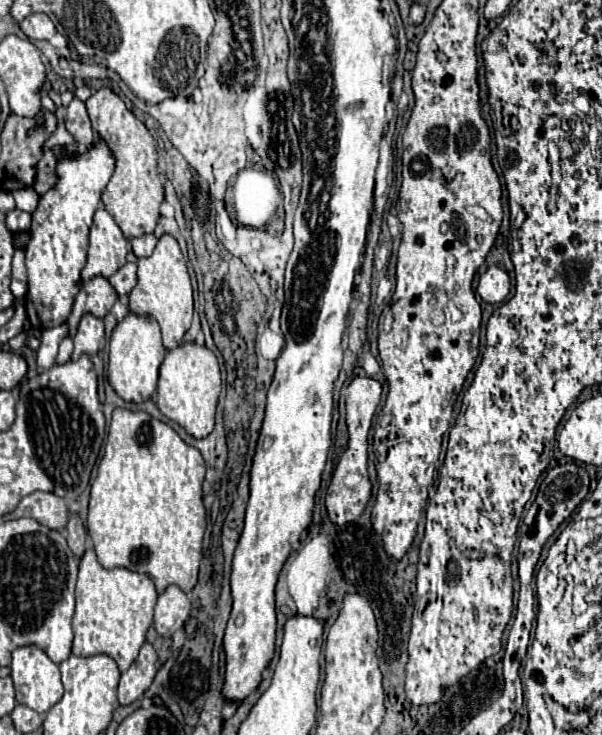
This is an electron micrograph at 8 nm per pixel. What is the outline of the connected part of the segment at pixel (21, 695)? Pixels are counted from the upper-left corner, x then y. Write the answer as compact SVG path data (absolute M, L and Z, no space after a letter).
M19 646L13 652L13 664L11 664L11 678L15 684L15 696L19 704L25 704L33 708L35 712L43 714L47 712L53 704L61 700L63 694L63 684L61 684L61 674L59 666L51 662L51 658L41 650L39 646Z

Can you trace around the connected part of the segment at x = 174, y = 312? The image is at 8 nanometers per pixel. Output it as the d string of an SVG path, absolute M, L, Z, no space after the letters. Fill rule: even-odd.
M163 234L153 254L137 260L137 286L129 292L129 310L135 314L149 314L159 322L167 350L183 342L183 334L189 330L194 312L193 288L185 258L173 236Z

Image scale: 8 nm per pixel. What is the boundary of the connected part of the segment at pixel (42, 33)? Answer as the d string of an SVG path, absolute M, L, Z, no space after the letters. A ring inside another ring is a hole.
M31 14L19 26L23 34L31 40L49 40L57 32L53 26L53 20L47 14Z

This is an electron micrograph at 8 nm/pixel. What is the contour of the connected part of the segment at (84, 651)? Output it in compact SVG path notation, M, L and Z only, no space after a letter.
M87 548L79 562L77 578L77 606L73 616L73 654L75 656L93 656L107 654L111 656L119 670L127 670L139 648L145 644L147 628L153 624L153 608L157 602L157 592L147 574L137 574L125 568L105 570L95 556L93 548Z

